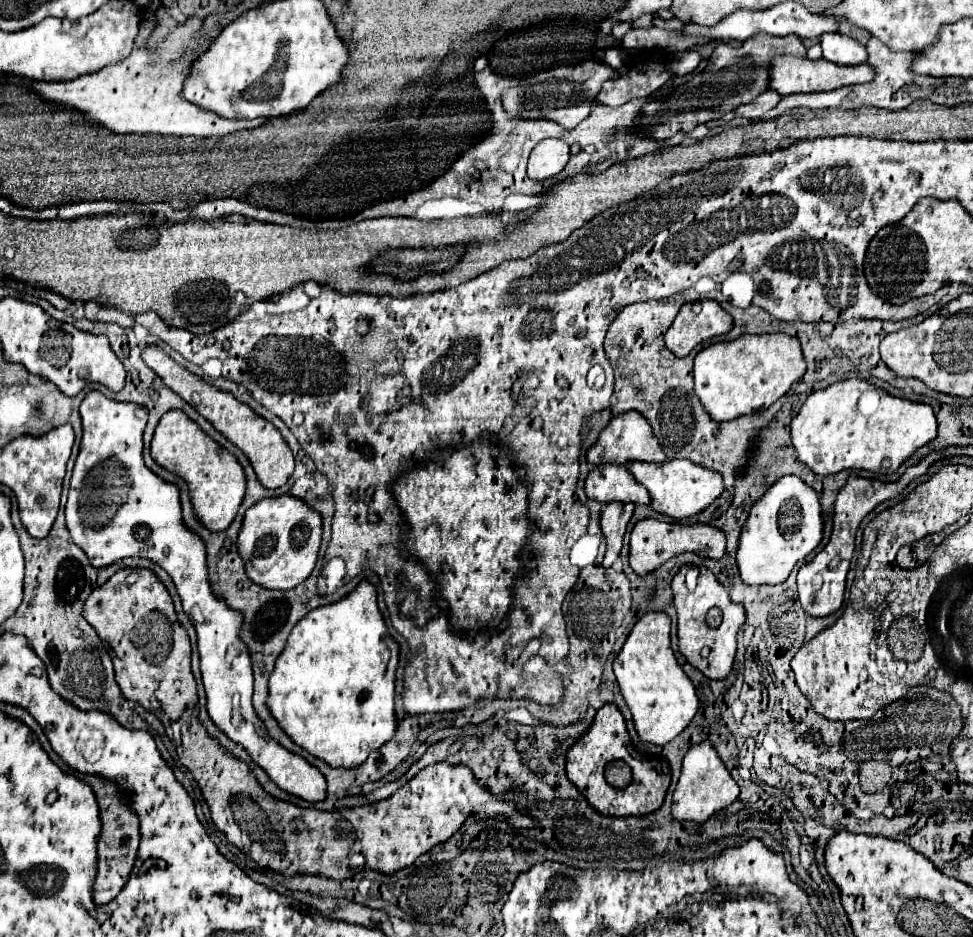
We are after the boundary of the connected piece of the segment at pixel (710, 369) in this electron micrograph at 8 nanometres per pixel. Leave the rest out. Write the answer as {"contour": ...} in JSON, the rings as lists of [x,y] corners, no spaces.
{"contour":[[[784,333],[744,335],[734,341],[714,343],[696,355],[694,389],[714,421],[728,421],[770,407],[804,373],[806,361],[796,337]]]}

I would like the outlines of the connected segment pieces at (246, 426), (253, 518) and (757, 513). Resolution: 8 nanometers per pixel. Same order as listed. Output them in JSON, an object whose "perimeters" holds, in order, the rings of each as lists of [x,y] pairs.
{"perimeters":[[[[156,345],[146,347],[144,353],[142,353],[142,359],[164,381],[166,387],[170,387],[188,405],[192,405],[204,419],[208,419],[212,423],[212,427],[216,431],[220,431],[224,437],[228,437],[230,443],[234,443],[238,449],[242,449],[242,453],[248,457],[250,465],[254,467],[254,473],[256,473],[258,481],[266,489],[278,489],[278,487],[282,487],[288,481],[288,477],[294,471],[294,455],[292,455],[288,443],[282,439],[280,431],[272,423],[268,423],[266,419],[256,415],[248,405],[240,403],[230,393],[216,389],[214,385],[210,385],[202,377],[198,377],[198,375],[186,371],[184,367],[180,367],[176,361],[172,361]]],[[[280,495],[262,499],[246,511],[236,545],[246,567],[246,575],[256,585],[266,589],[292,589],[312,573],[318,559],[320,535],[320,515],[300,499]]],[[[786,475],[776,481],[762,499],[752,507],[738,545],[738,573],[746,585],[778,585],[784,583],[794,565],[818,547],[824,535],[822,509],[818,495],[800,477]]]]}

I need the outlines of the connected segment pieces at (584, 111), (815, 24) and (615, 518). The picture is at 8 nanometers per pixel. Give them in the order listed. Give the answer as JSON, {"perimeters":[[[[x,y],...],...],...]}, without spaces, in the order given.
{"perimeters":[[[[584,61],[576,65],[560,65],[548,71],[534,73],[522,81],[520,87],[506,89],[502,93],[504,111],[508,117],[522,117],[522,119],[550,119],[562,127],[576,127],[582,119],[588,117],[588,111],[596,107],[596,95],[604,81],[614,79],[616,71],[600,61]]],[[[786,1],[786,3],[778,3],[770,9],[738,9],[732,15],[724,17],[718,25],[714,27],[700,27],[700,25],[686,25],[682,31],[686,35],[700,35],[700,37],[714,37],[718,41],[728,41],[728,39],[738,39],[738,41],[746,41],[748,37],[756,35],[756,33],[768,33],[768,35],[798,35],[798,37],[814,37],[818,39],[824,33],[836,33],[840,27],[840,21],[834,17],[824,17],[824,15],[814,15],[810,13],[804,5],[796,3],[796,1]]],[[[608,503],[602,509],[600,515],[600,527],[602,533],[606,537],[606,555],[604,555],[604,567],[612,567],[614,561],[618,559],[620,551],[622,551],[622,541],[624,541],[624,533],[628,527],[630,517],[634,515],[636,505],[634,503]]]]}

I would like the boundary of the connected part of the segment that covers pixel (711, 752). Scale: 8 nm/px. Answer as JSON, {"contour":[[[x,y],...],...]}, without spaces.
{"contour":[[[704,741],[700,745],[690,747],[690,751],[684,757],[682,763],[682,775],[674,791],[674,805],[672,805],[672,817],[676,821],[706,821],[710,819],[716,811],[728,807],[730,803],[736,801],[740,795],[740,789],[732,775],[728,773],[726,765],[720,761],[716,749]]]}

